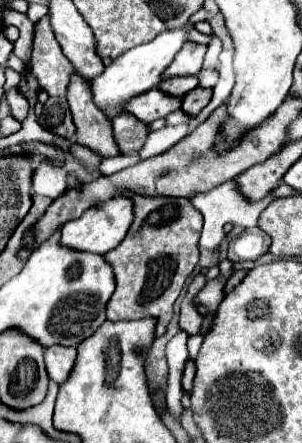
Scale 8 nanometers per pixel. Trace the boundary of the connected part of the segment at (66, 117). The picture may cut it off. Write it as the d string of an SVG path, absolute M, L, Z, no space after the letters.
M48 98L42 110L42 120L38 122L44 130L62 136L66 140L72 140L76 134L76 126L72 122L72 114L66 98Z

